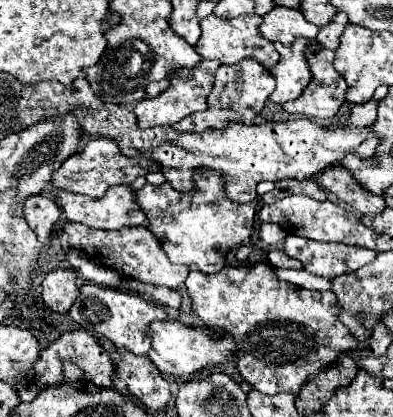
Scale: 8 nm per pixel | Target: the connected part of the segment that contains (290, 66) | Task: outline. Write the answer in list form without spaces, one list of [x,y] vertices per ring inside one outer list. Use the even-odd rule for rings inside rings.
[[[298,38],[290,48],[280,42],[274,42],[276,52],[280,54],[280,60],[272,66],[272,76],[276,78],[276,90],[270,94],[268,100],[276,102],[276,104],[292,102],[308,86],[312,74],[306,68],[304,42],[312,50],[320,50],[318,42],[310,42],[310,40],[302,40],[302,38]]]

